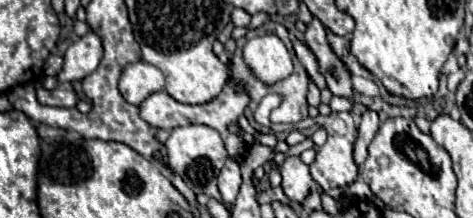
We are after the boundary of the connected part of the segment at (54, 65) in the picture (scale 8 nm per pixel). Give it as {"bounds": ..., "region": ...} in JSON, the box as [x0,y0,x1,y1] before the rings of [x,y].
{"bounds":[44,56,64,76],"region":[[[50,56],[46,62],[44,62],[44,74],[46,76],[56,76],[58,72],[60,72],[60,66],[64,64],[64,60],[62,60],[62,56]]]}

